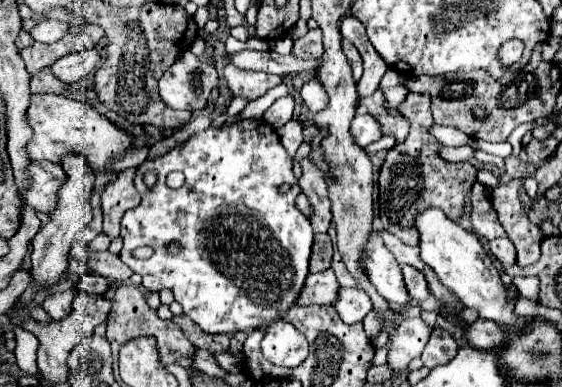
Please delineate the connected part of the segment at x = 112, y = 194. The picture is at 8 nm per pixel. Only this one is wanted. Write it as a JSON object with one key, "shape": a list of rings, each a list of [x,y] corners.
{"shape":[[[119,177],[107,185],[107,189],[101,195],[101,207],[103,207],[103,233],[113,239],[119,237],[119,227],[121,227],[121,215],[131,209],[137,207],[141,201],[141,197],[135,193],[135,189],[125,191],[123,183],[119,183]]]}

